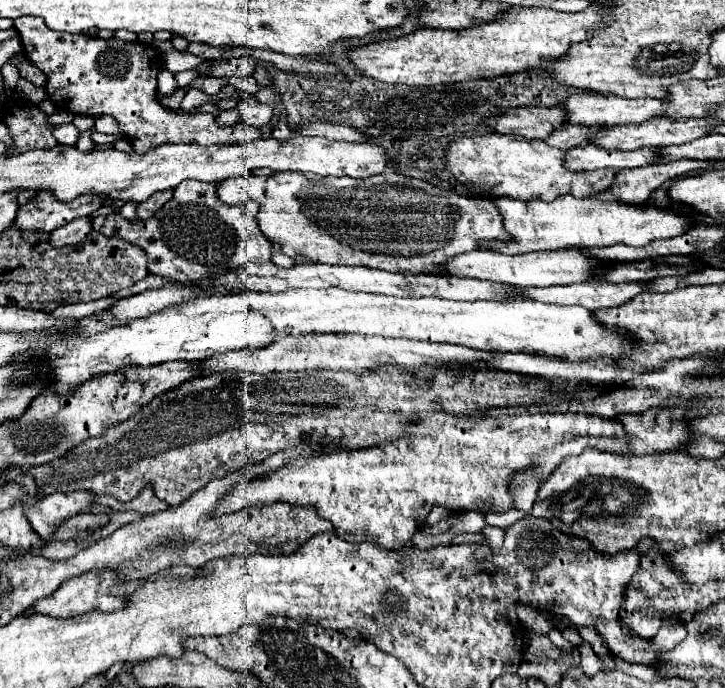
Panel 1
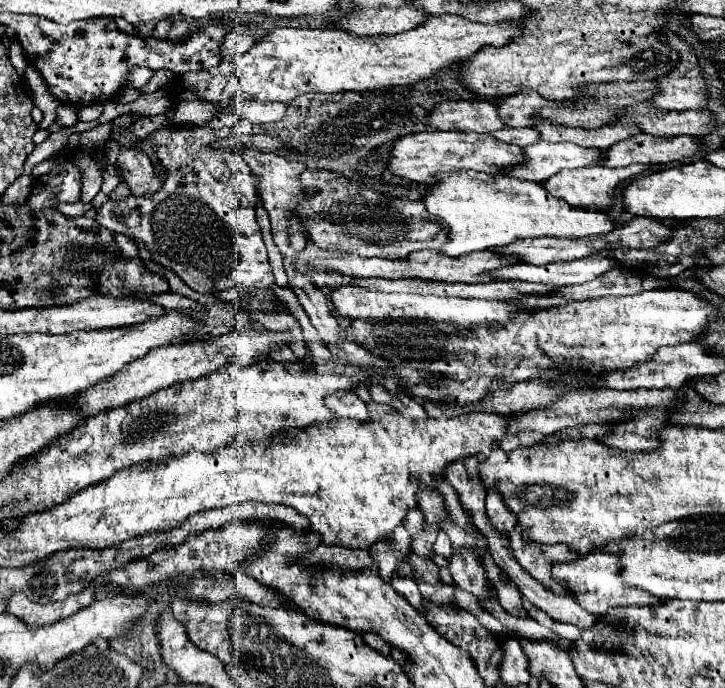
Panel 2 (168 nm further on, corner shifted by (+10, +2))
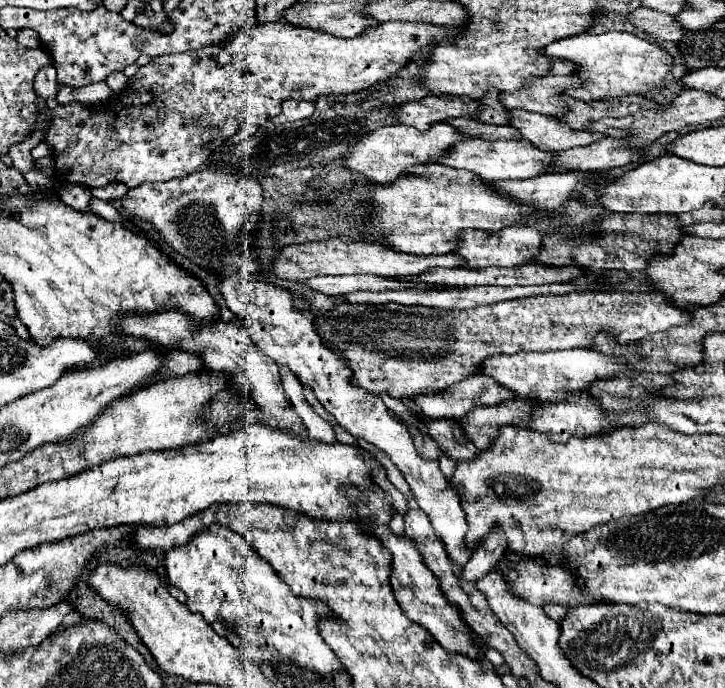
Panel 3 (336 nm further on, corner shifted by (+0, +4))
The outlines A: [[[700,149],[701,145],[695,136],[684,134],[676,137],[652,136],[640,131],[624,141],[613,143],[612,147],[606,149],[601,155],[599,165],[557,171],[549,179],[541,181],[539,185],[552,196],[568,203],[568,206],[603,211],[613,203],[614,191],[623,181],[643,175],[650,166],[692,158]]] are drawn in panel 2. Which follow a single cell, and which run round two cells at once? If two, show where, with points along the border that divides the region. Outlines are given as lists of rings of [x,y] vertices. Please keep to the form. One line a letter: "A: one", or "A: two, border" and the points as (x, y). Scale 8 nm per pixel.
A: two, border (599, 165), (615, 167), (640, 163), (649, 166)

